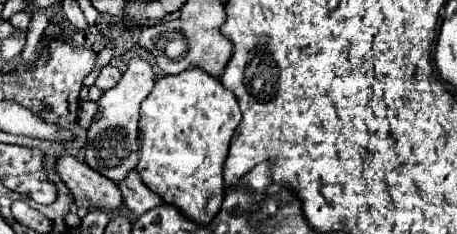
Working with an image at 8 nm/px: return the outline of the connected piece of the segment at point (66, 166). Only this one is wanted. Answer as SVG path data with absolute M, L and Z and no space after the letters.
M71 154L57 156L55 172L75 196L77 206L115 210L123 202L121 192L113 180L101 176Z

